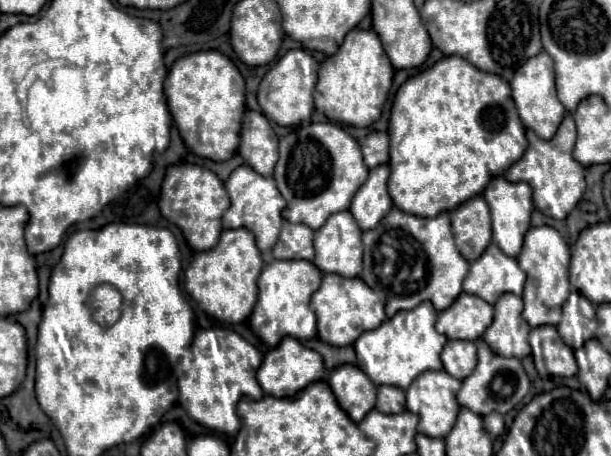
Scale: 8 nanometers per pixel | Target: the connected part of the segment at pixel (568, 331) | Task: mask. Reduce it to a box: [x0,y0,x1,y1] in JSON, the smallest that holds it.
[557,290,595,348]

